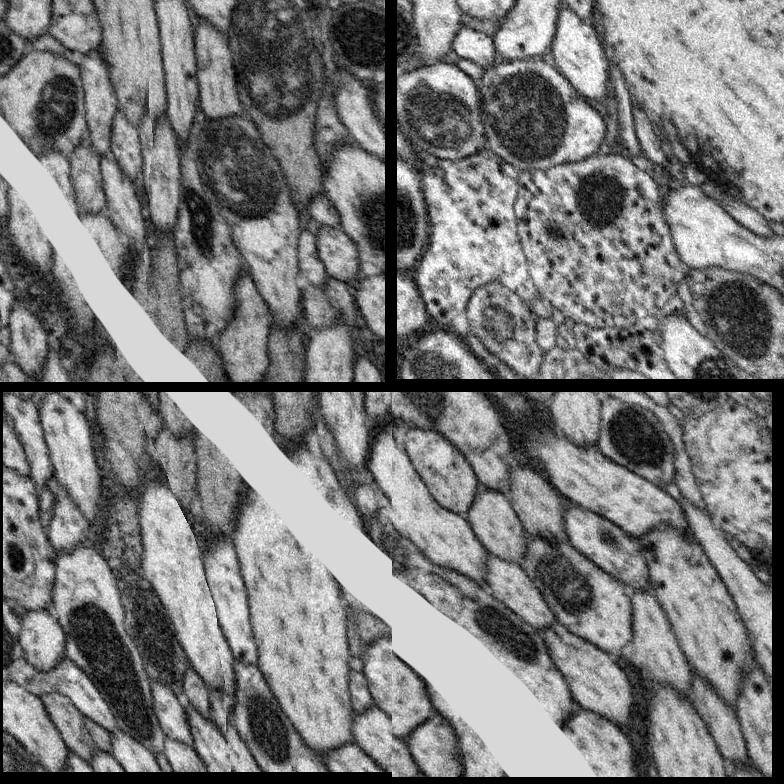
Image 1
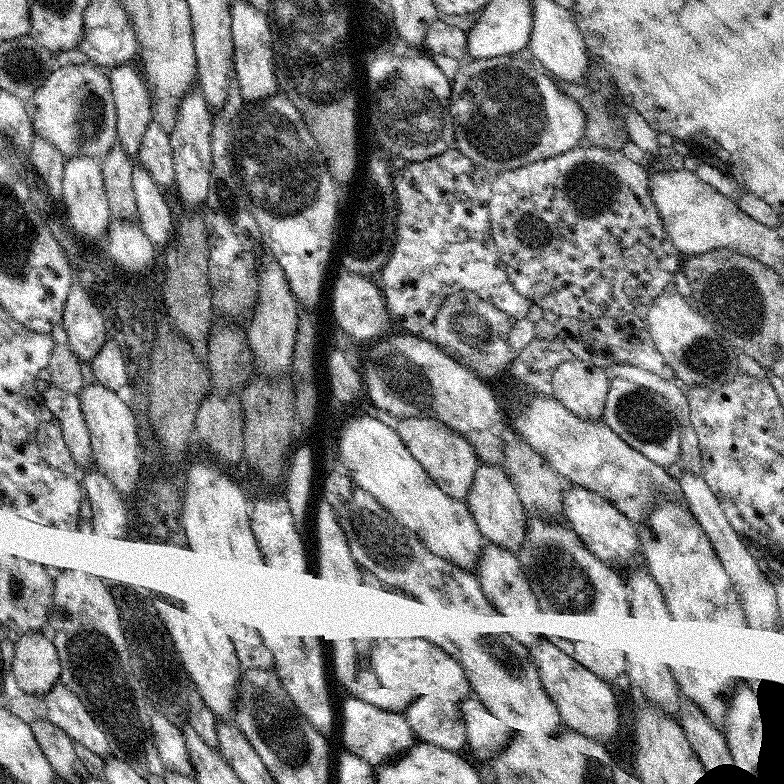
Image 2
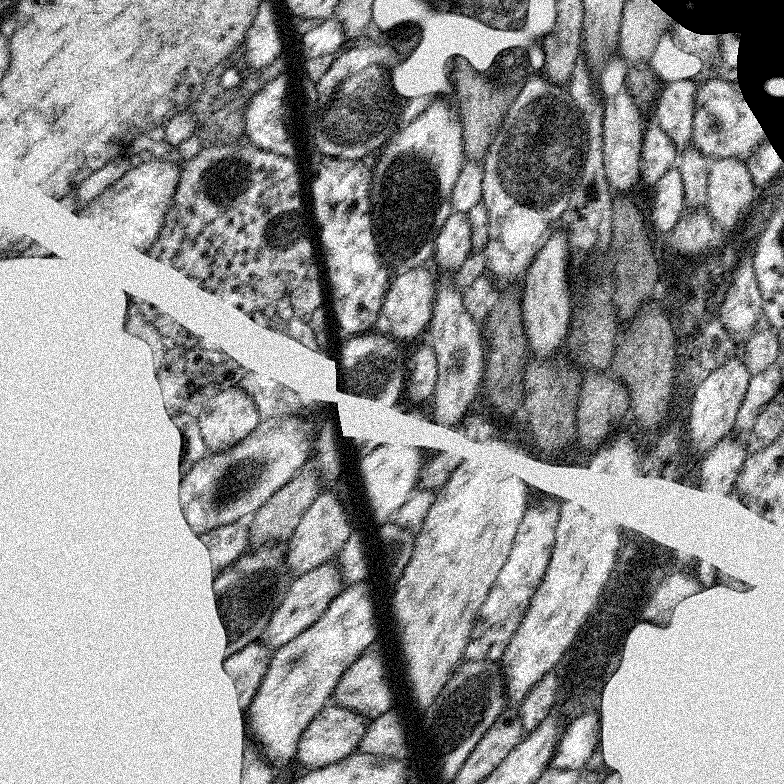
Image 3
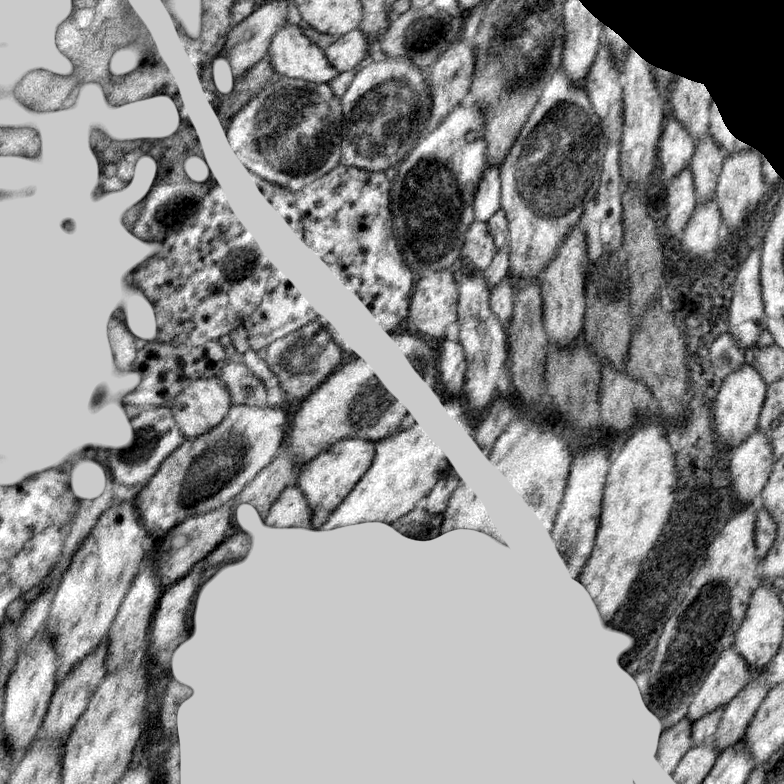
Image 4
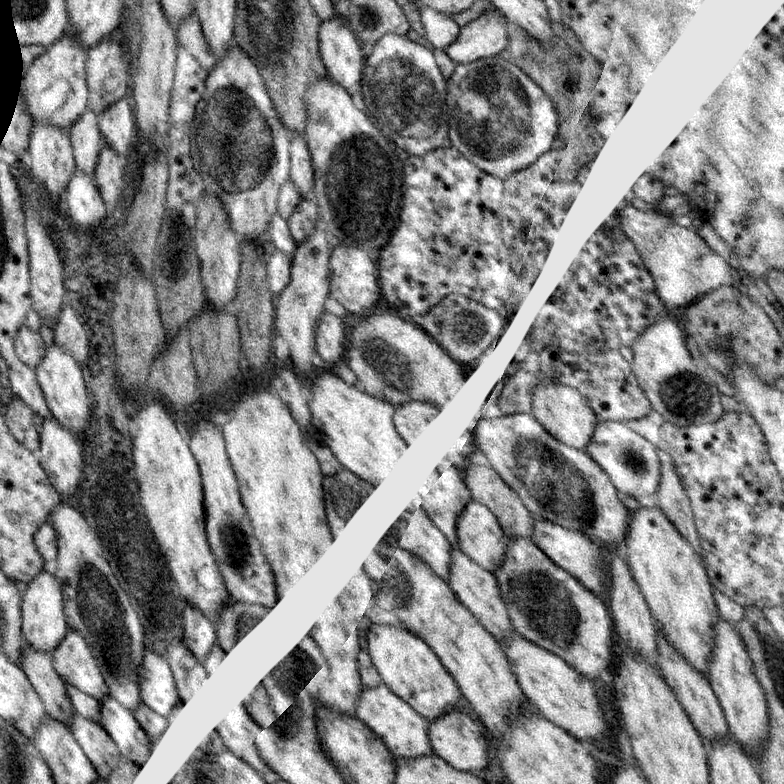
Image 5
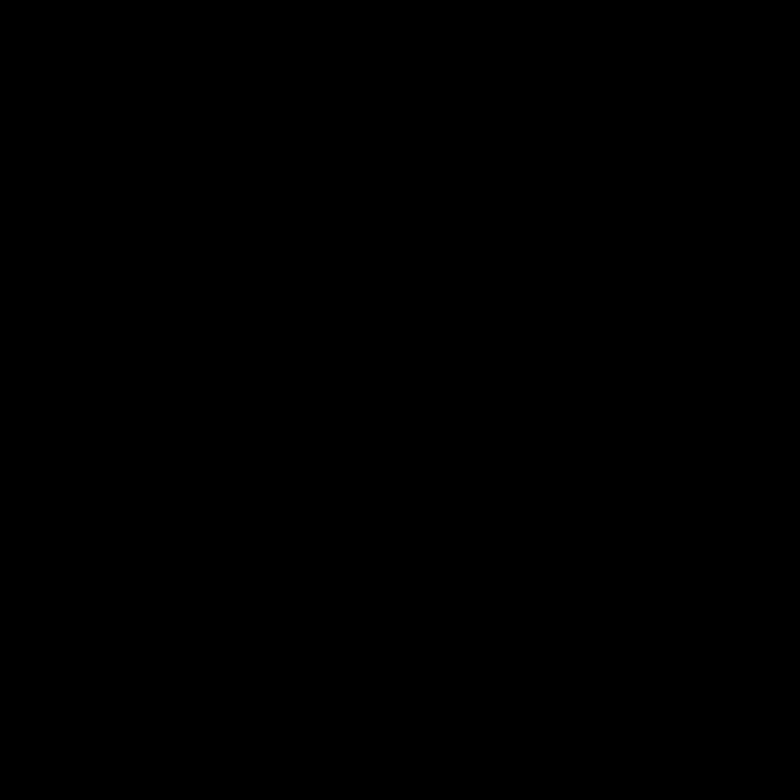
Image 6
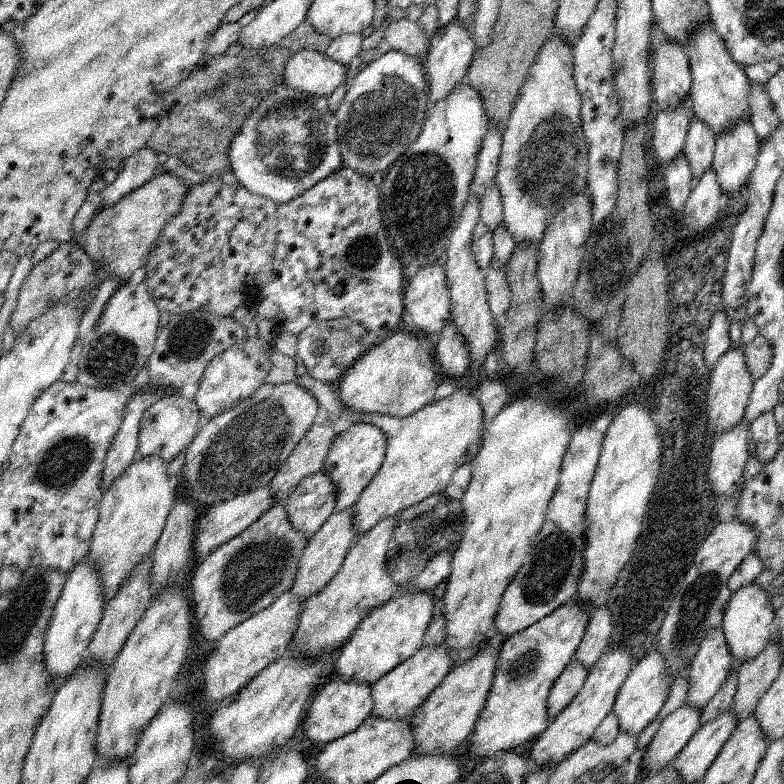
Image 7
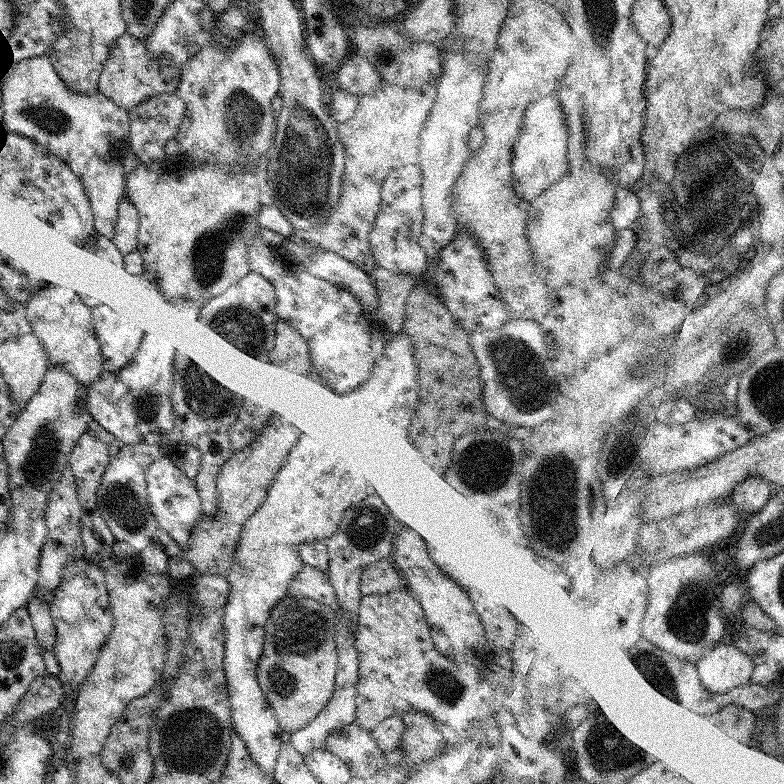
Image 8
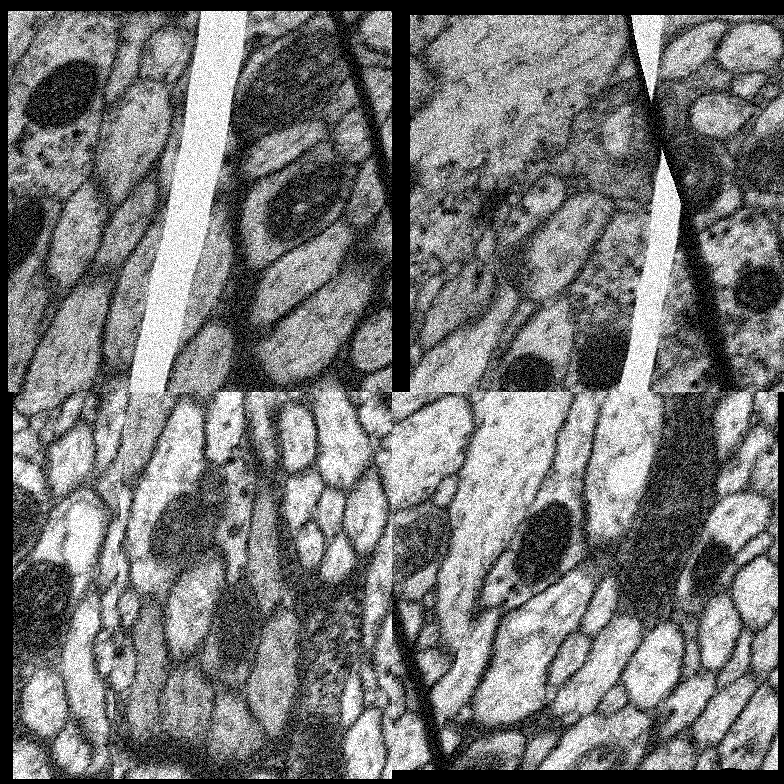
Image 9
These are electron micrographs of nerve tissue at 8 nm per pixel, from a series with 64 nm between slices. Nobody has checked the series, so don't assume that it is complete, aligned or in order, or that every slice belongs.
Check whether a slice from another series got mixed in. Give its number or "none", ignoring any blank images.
8

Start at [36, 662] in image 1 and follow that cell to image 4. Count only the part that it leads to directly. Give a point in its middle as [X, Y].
[759, 638]

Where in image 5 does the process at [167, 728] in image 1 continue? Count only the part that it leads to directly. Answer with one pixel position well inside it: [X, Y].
[156, 685]

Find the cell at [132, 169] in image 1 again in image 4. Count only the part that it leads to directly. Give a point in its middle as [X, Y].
[677, 148]

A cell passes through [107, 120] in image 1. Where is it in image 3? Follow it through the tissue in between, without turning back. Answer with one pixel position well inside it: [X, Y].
[675, 112]

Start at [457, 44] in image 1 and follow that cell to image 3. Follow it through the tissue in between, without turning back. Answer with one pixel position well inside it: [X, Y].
[323, 40]

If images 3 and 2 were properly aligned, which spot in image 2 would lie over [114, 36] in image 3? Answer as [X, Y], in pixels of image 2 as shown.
[708, 46]

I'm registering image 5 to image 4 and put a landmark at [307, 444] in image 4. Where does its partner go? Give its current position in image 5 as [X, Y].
[464, 459]

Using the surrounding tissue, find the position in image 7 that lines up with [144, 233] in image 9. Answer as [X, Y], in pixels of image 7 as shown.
[146, 604]

